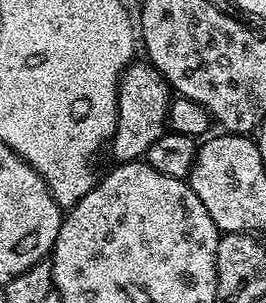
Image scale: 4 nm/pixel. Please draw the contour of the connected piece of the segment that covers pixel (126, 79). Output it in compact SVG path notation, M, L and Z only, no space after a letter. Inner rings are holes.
M133 63L120 75L120 87L116 90L116 131L112 134L110 150L117 162L139 161L147 154L152 144L164 134L168 124L170 90L163 75L150 63Z

